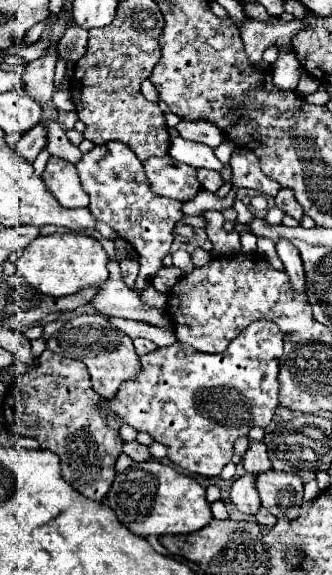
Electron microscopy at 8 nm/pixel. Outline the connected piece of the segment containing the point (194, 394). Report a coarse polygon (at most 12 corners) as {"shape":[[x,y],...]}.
{"shape":[[283,333],[141,357],[105,411],[205,477],[279,405]]}

